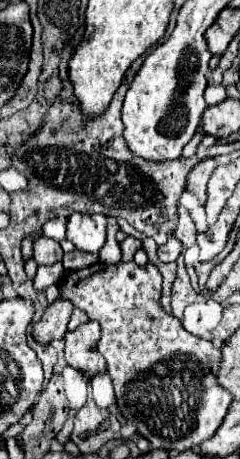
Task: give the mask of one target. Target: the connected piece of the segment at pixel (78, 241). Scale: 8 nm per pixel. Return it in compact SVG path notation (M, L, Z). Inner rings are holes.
M71 214L67 220L67 240L83 252L99 252L107 240L107 218L101 214Z

